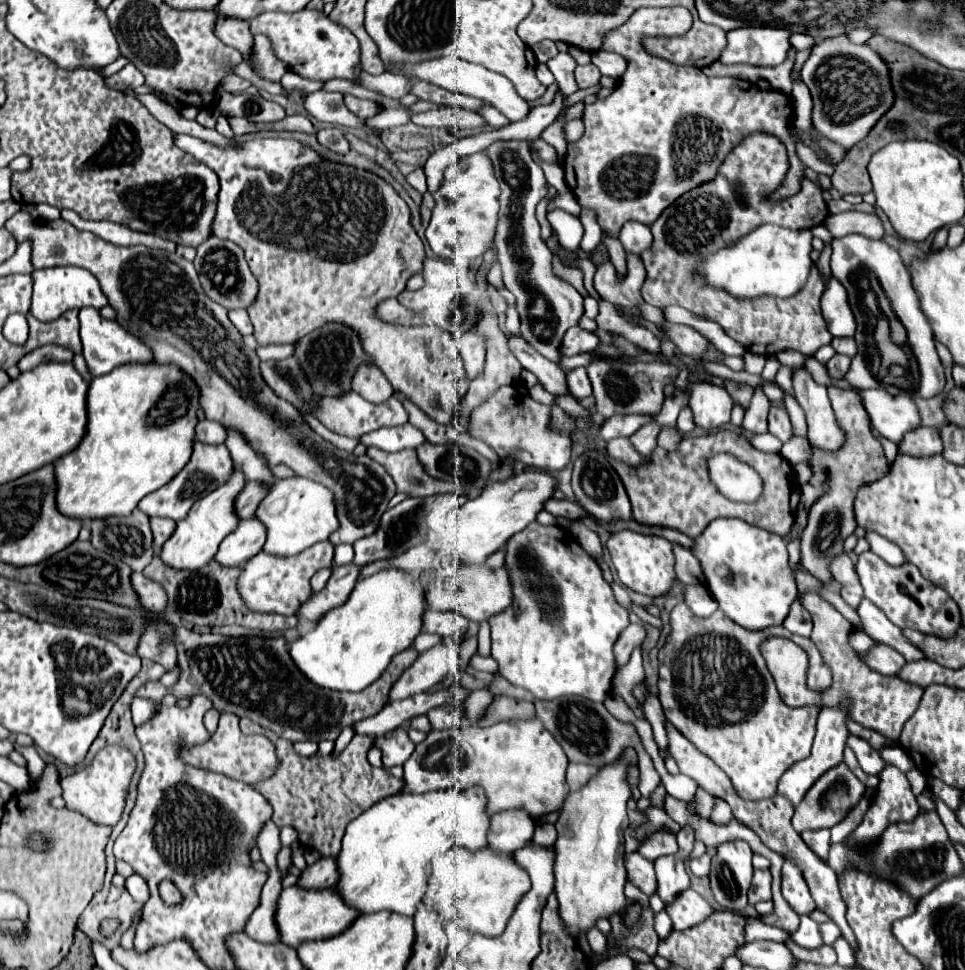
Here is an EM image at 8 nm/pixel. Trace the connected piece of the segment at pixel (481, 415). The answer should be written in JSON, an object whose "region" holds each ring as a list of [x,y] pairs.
{"region":[[[521,382],[501,386],[471,412],[469,436],[491,446],[501,462],[513,460],[531,468],[553,472],[565,468],[571,460],[571,432],[557,430],[551,424],[551,408],[535,402]]]}

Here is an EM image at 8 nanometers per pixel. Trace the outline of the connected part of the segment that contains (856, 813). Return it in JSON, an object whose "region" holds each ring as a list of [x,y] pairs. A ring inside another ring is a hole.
{"region":[[[861,798],[859,804],[857,804],[839,824],[835,824],[835,826],[831,828],[831,844],[843,842],[843,840],[861,824],[867,808],[869,808],[869,800],[867,800],[867,798]]]}

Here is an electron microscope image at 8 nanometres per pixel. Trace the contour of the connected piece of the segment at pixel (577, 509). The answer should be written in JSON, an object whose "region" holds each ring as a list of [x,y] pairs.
{"region":[[[549,500],[545,504],[545,510],[551,512],[553,516],[563,516],[563,518],[569,518],[569,520],[583,520],[587,518],[589,514],[579,506],[577,500]]]}

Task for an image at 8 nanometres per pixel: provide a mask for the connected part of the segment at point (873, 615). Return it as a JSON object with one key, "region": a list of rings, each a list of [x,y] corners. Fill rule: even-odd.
{"region":[[[863,600],[859,604],[859,608],[857,608],[857,614],[859,614],[861,622],[863,622],[863,630],[875,642],[881,642],[881,644],[887,644],[887,646],[895,648],[907,662],[927,658],[927,656],[923,656],[923,652],[919,648],[915,648],[915,644],[911,644],[903,636],[903,630],[901,628],[897,628],[895,624],[889,622],[887,616],[883,616],[883,612],[873,602]]]}

